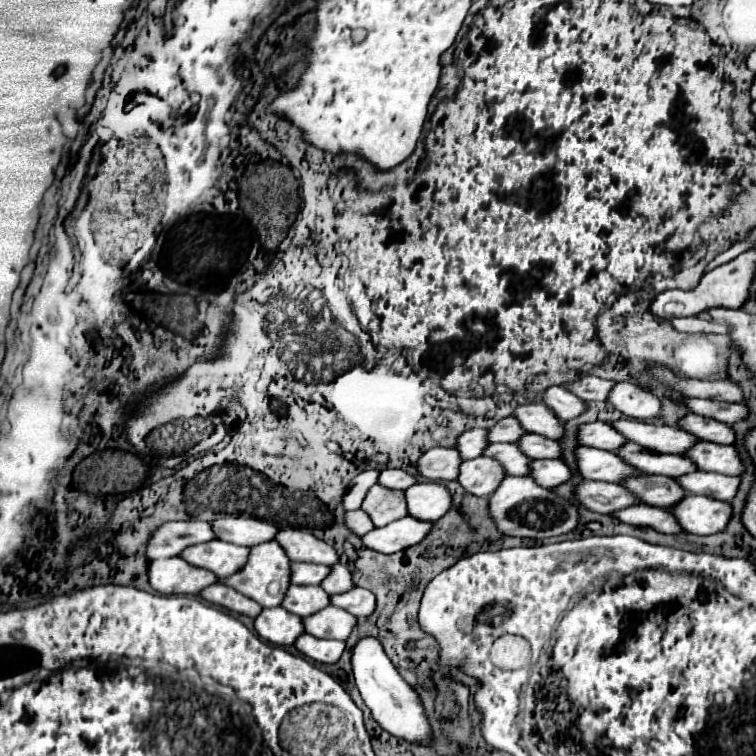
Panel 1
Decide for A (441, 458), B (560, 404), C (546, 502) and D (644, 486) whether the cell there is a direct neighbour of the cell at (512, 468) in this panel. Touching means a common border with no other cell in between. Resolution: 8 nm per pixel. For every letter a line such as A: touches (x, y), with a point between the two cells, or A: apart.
A: apart
B: apart
C: touches (518, 475)
D: apart

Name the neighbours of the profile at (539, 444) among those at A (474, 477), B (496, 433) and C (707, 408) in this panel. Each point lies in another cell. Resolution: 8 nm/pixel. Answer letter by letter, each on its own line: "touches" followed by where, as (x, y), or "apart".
A: apart
B: touches (521, 437)
C: apart

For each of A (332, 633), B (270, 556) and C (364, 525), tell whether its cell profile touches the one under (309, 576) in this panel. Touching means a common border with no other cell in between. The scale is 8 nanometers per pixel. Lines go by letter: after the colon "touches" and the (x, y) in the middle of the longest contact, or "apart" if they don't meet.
A: apart
B: touches (290, 573)
C: apart

